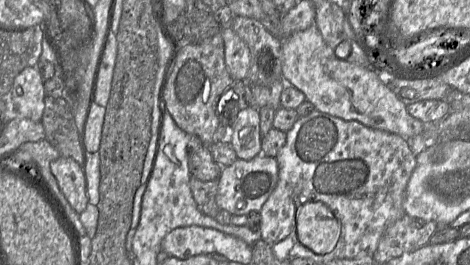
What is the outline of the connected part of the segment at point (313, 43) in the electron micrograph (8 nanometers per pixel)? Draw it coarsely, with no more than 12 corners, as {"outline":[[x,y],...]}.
{"outline":[[315,23],[281,40],[316,110],[405,139],[427,125],[381,72],[337,58]]}

